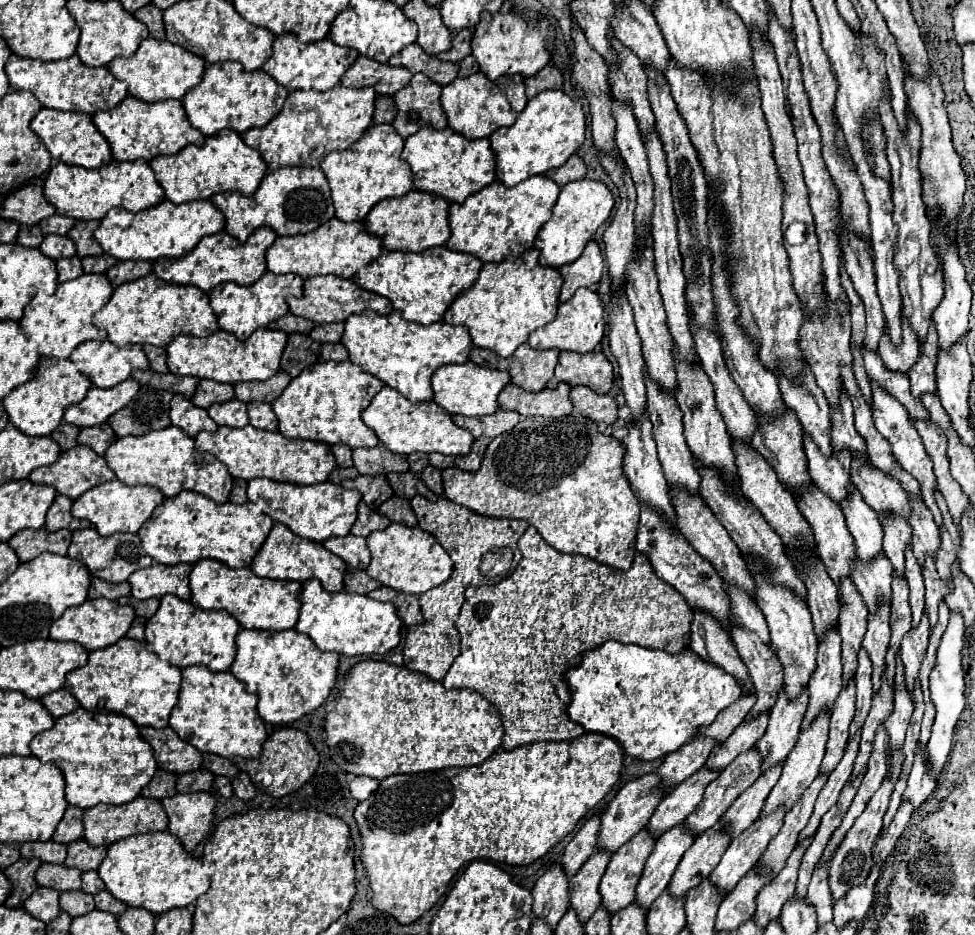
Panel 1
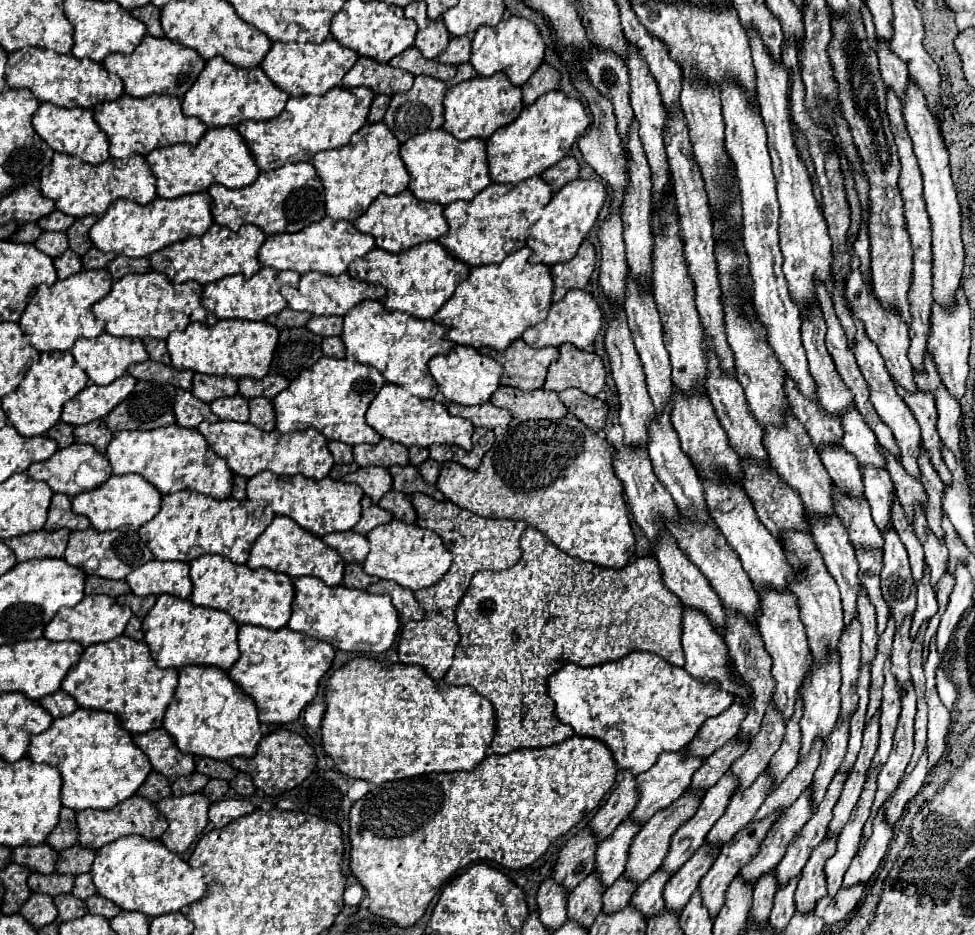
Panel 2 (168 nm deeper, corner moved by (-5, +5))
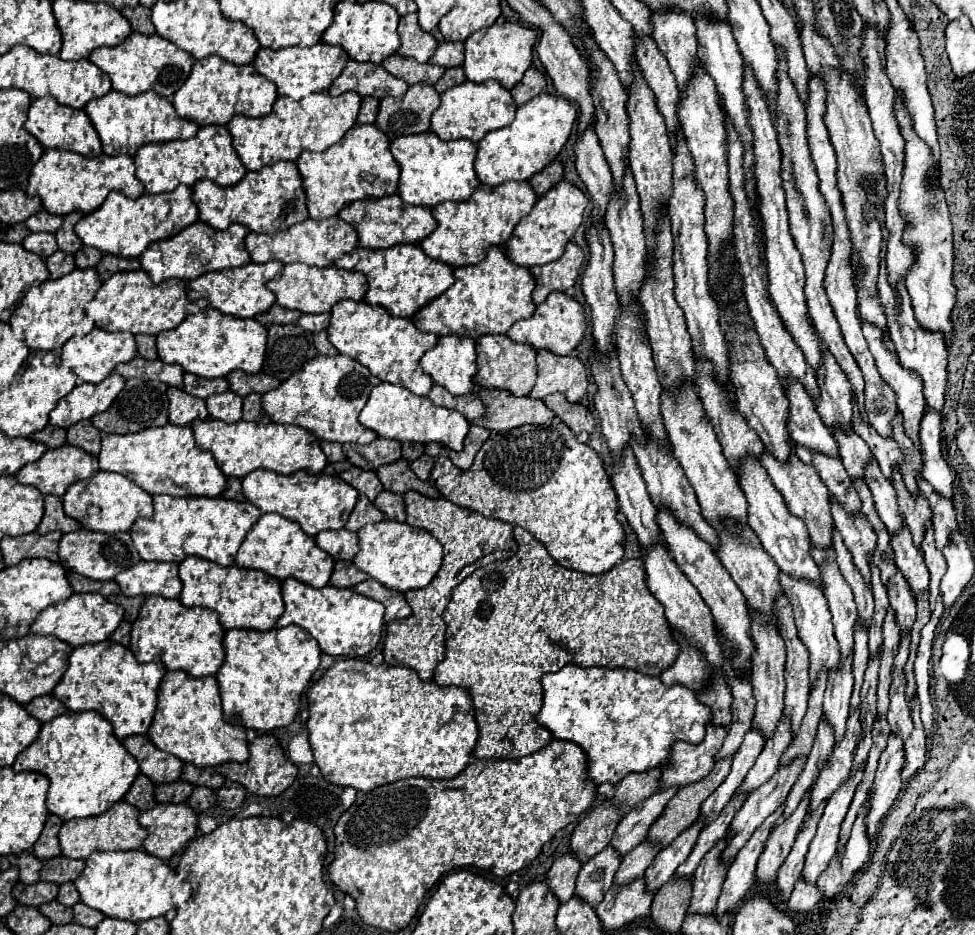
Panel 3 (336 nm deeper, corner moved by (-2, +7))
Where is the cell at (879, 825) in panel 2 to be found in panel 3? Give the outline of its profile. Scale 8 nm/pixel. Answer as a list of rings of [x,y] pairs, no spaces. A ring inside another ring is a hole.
[[[891,732],[887,748],[879,760],[879,768],[877,768],[873,792],[871,792],[871,808],[865,818],[869,838],[875,838],[881,818],[889,812],[889,808],[893,806],[893,802],[897,800],[901,792],[901,786],[903,786],[901,770],[903,768],[905,768],[903,740],[895,732]]]

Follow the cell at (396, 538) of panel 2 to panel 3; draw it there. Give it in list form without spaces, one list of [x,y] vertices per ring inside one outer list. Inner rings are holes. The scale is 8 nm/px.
[[[381,520],[377,524],[363,526],[357,536],[359,554],[353,558],[353,564],[389,590],[407,592],[415,588],[425,588],[441,568],[443,548],[439,540],[423,528],[413,528],[395,520]]]

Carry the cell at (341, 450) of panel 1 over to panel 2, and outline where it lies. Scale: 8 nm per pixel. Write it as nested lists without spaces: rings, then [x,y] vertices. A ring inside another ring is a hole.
[[[328,442],[328,448],[330,448],[330,452],[338,464],[352,464],[354,462],[352,446],[348,446],[344,442]]]

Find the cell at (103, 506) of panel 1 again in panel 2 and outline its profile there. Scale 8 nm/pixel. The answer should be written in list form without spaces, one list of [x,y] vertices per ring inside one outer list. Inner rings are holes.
[[[124,474],[124,476],[110,476],[102,486],[82,492],[72,500],[72,510],[76,514],[84,514],[90,518],[92,528],[106,532],[106,530],[138,530],[142,524],[152,520],[160,512],[162,494],[148,484],[140,474]]]

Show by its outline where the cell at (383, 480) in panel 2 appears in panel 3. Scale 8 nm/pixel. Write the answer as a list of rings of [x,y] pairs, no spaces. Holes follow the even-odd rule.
[[[349,468],[345,472],[341,472],[341,478],[351,484],[353,488],[357,488],[361,494],[365,494],[371,502],[375,500],[375,496],[383,490],[375,470],[363,470],[363,468]]]

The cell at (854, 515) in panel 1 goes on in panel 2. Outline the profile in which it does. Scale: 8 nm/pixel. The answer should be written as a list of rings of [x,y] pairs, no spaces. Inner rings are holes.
[[[830,446],[820,452],[822,464],[828,468],[836,488],[848,496],[864,498],[864,484],[860,484],[860,466],[850,452],[844,452],[840,446]]]

